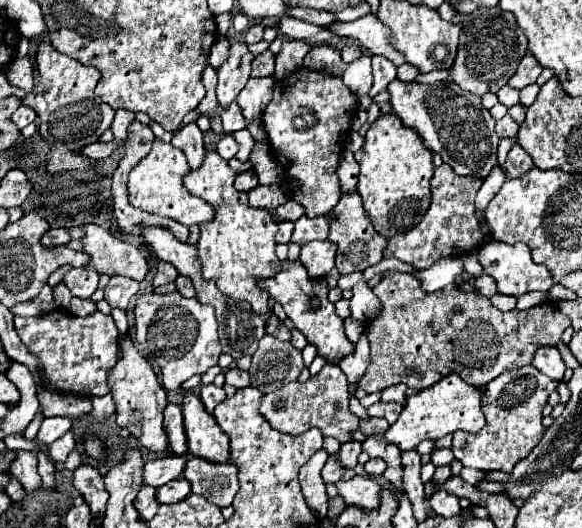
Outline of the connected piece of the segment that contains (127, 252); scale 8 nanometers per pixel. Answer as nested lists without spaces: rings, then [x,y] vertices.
[[[84,225],[86,237],[82,239],[84,253],[92,257],[90,267],[110,277],[122,275],[134,281],[142,281],[148,273],[148,263],[142,259],[140,249],[114,237],[98,225]]]

